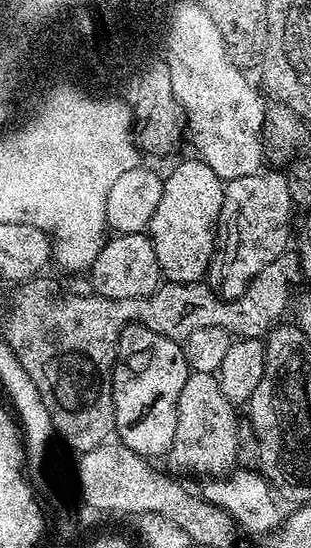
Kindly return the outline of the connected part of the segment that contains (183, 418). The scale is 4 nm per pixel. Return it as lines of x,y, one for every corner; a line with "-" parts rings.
191,372
177,402
176,433
168,452
169,459
180,469
206,473
208,477
225,474
237,460
238,415
234,411
235,406
224,397
215,374

